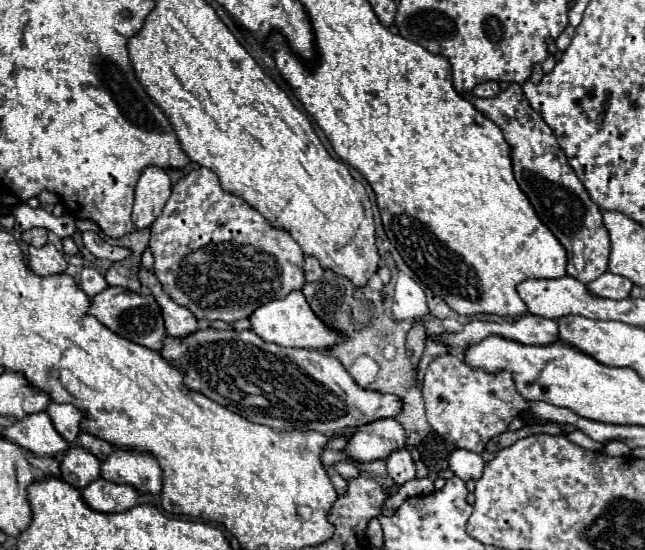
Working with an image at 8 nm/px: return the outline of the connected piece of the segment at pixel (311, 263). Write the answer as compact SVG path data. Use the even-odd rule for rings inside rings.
M306 256L304 258L304 274L306 274L306 280L308 282L318 280L322 276L322 272L324 272L324 268L320 266L318 258L314 258L314 256Z

